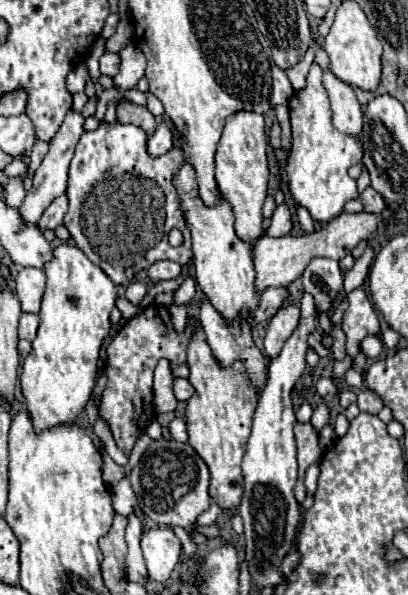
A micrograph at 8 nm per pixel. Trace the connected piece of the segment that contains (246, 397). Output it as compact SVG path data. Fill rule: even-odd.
M197 330L189 342L187 350L187 366L189 366L189 382L195 388L195 394L187 402L187 430L189 444L193 450L205 460L211 472L209 496L221 506L229 518L237 514L239 500L243 496L243 474L241 460L251 436L253 412L257 406L257 394L249 384L245 368L241 362L235 362L229 368L221 368L217 360L211 356L211 348L205 342L203 330Z

